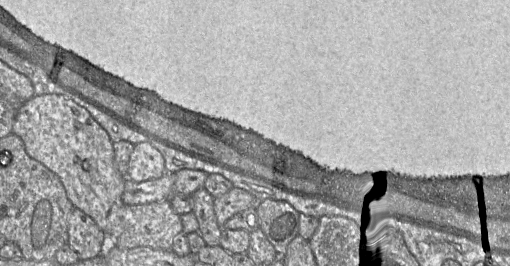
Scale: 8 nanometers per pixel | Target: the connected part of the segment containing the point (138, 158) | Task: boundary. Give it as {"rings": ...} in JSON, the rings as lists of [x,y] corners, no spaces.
{"rings":[[[142,142],[134,146],[126,178],[134,182],[143,182],[158,179],[165,173],[165,160],[152,144]]]}

